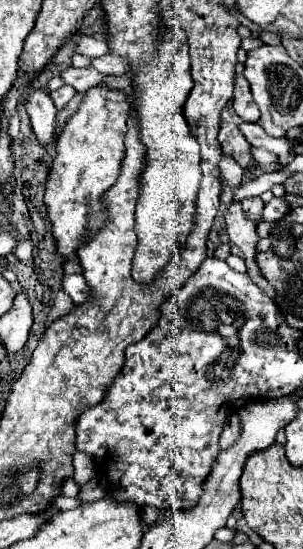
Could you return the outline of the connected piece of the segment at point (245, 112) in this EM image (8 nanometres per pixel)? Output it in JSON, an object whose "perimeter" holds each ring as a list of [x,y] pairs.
{"perimeter":[[[240,73],[236,75],[236,85],[234,85],[234,109],[236,113],[244,119],[244,121],[258,121],[260,117],[260,111],[258,111],[258,105],[254,103],[252,99],[252,93],[250,93],[250,83],[246,81],[246,77]]]}

